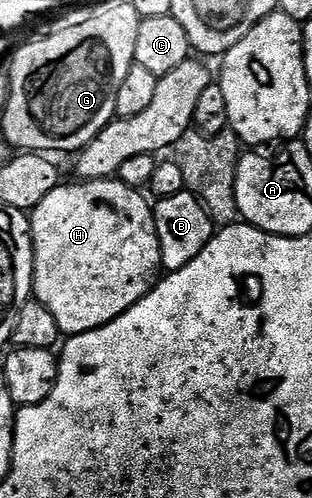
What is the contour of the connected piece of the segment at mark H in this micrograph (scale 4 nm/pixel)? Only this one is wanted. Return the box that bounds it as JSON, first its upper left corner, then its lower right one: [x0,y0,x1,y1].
[30,179,161,335]

